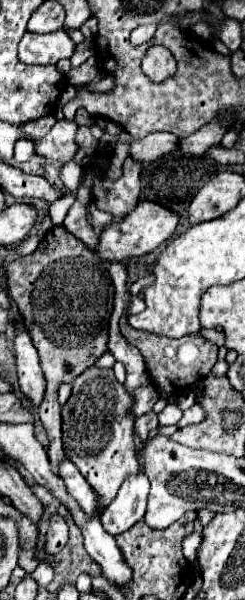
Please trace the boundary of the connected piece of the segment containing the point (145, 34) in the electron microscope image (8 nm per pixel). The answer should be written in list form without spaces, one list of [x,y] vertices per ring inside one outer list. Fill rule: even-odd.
[[[148,24],[148,26],[138,26],[138,28],[130,34],[132,46],[142,46],[142,44],[150,42],[152,36],[154,36],[154,32],[156,32],[156,26],[152,26],[152,24]]]

